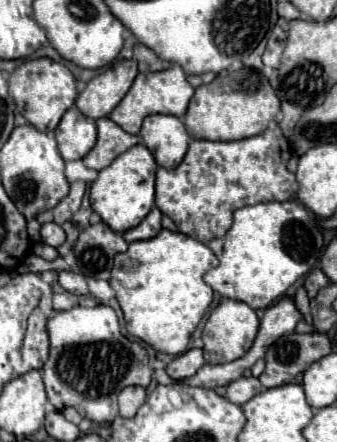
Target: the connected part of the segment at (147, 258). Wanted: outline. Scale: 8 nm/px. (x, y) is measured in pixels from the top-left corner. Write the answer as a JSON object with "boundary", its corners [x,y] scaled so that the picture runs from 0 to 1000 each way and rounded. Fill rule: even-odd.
{"boundary":[[[481,516],[457,538],[445,543],[415,543],[392,548],[374,570],[350,575],[338,584],[338,606],[332,606],[332,629],[326,647],[344,661],[344,679],[368,706],[374,724],[374,747],[445,778],[469,796],[493,801],[540,801],[558,792],[558,774],[570,751],[582,747],[593,719],[617,701],[629,683],[629,652],[599,633],[599,624],[653,597],[653,586],[635,579],[617,552],[599,552],[540,525],[504,525]]]}

